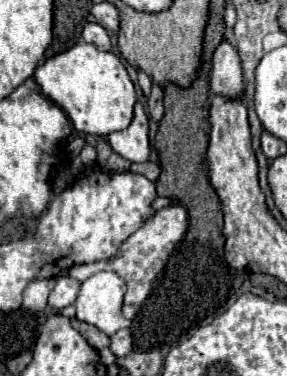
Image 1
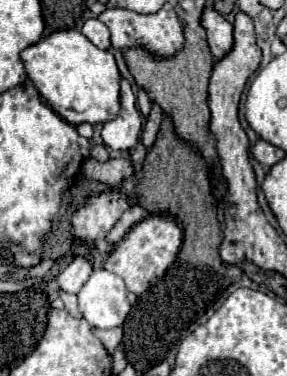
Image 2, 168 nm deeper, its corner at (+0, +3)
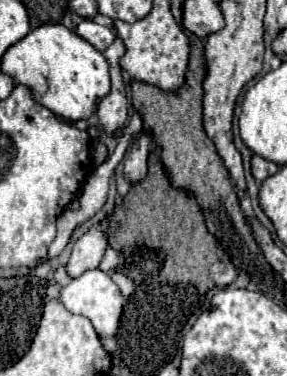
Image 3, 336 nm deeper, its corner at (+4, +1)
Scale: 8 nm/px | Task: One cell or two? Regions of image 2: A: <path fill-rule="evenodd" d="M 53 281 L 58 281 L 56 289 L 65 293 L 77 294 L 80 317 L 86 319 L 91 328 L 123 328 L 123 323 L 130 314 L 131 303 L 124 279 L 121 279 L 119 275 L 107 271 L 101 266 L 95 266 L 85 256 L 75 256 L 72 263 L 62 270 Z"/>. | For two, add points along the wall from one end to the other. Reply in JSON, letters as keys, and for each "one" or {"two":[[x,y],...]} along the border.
{"A":{"two":[[94,265],[88,278],[77,293]]}}

